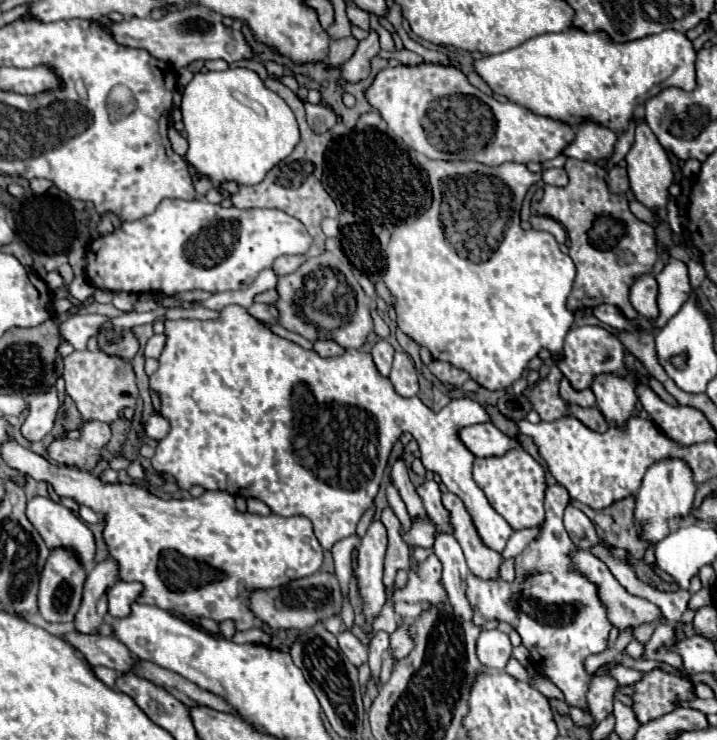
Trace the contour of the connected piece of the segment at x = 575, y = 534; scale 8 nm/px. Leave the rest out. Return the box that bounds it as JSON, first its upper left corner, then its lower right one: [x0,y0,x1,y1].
[564,505,600,549]

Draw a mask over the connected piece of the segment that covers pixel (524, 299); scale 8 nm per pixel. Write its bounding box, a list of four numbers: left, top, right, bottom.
[382,159,576,391]

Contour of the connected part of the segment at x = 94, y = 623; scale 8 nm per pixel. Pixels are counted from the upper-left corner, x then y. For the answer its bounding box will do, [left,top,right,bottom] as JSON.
[74,559,118,635]

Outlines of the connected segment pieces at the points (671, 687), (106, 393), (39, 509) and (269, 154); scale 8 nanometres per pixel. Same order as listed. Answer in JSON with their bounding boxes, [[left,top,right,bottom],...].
[[634,671,694,723],[64,351,138,423],[26,497,94,565],[182,69,300,185]]

